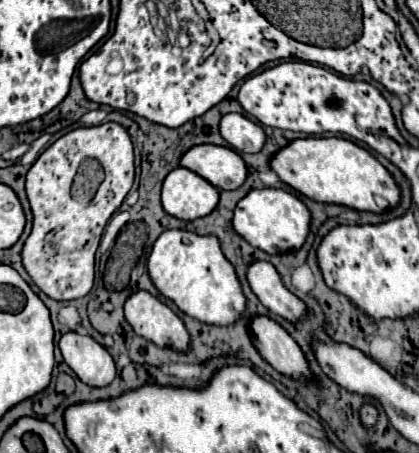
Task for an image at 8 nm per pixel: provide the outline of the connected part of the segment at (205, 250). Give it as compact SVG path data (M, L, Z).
M164 231L158 241L152 247L152 253L148 257L148 275L152 279L152 283L156 285L156 289L166 297L172 299L178 309L206 325L234 325L242 313L246 311L246 297L242 293L240 281L236 277L236 271L232 269L232 263L224 257L222 249L220 249L220 241L212 235L202 237L190 231Z

